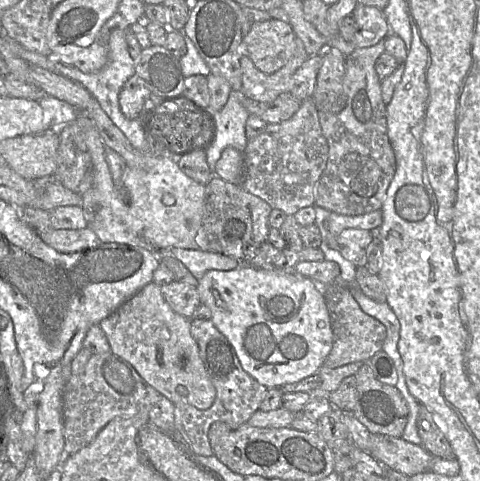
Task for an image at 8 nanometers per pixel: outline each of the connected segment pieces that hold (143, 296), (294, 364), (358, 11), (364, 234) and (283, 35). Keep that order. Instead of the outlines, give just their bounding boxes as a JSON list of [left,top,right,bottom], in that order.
[[99,281,216,410],[196,264,333,388],[352,4,390,49],[327,228,373,267],[243,19,296,74]]

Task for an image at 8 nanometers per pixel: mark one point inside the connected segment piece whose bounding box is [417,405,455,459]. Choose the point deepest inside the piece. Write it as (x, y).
(433, 439)

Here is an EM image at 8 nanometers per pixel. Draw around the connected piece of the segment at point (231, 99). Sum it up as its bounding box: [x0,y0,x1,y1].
[205,90,250,172]

